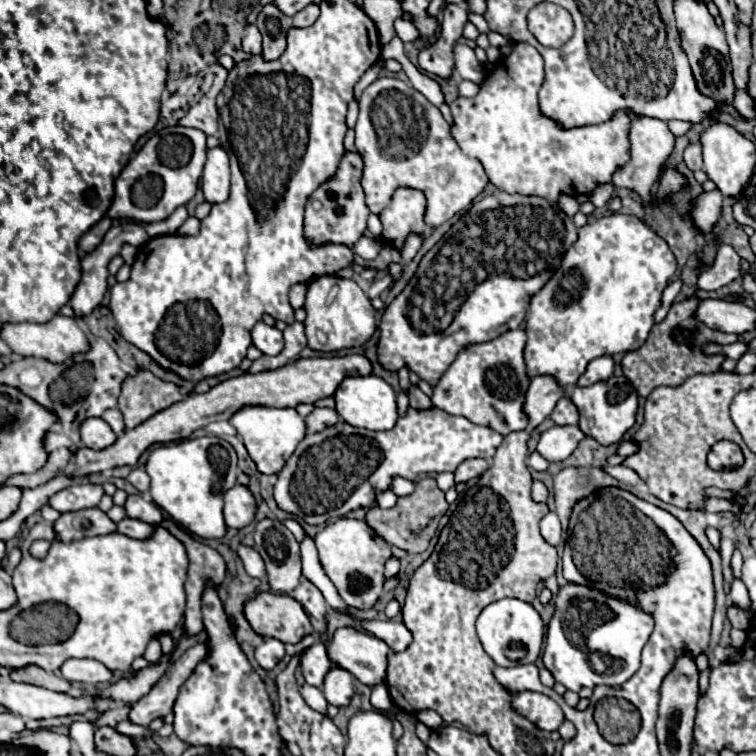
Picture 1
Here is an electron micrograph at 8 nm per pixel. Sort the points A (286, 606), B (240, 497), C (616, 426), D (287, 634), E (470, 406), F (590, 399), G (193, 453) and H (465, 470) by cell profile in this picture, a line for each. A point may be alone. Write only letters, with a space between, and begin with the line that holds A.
A D
B
C F
E
G
H

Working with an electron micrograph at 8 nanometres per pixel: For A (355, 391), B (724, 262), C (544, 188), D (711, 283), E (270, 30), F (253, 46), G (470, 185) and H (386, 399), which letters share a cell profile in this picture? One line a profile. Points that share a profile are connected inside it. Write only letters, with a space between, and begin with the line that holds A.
A H
B D
C
E
F
G

